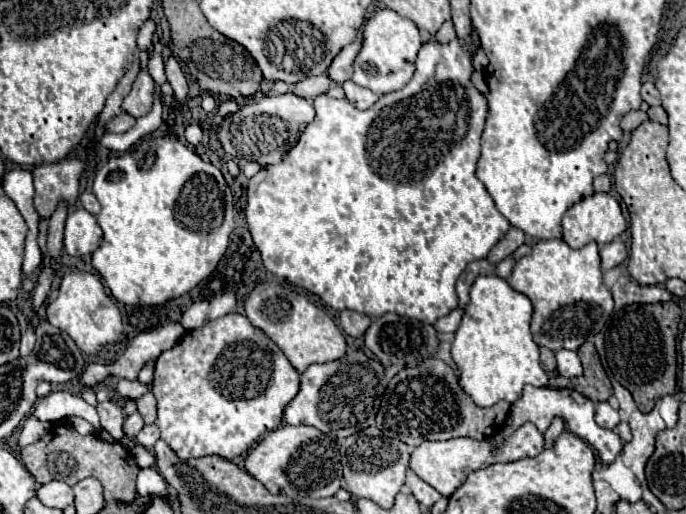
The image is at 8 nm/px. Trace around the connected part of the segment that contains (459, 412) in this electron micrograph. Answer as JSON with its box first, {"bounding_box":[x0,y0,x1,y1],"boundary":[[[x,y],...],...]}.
{"bounding_box":[376,358,508,446],"boundary":[[[428,358],[422,364],[400,370],[388,382],[380,410],[376,414],[376,426],[384,432],[384,436],[396,438],[410,446],[418,446],[424,440],[484,440],[494,436],[504,426],[508,412],[508,402],[500,402],[492,408],[478,408],[472,398],[460,390],[456,372],[446,362],[438,358]]]}

